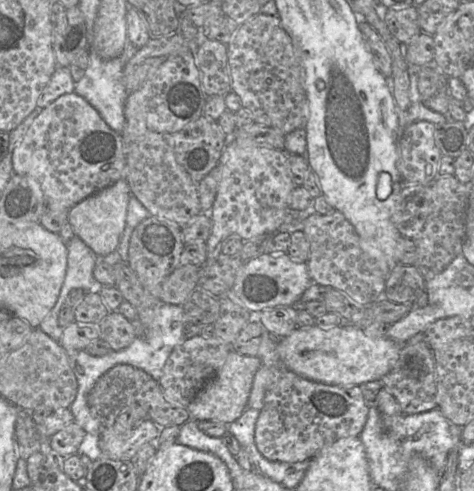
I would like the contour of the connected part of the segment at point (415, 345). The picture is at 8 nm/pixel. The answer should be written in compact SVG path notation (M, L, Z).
M424 333L417 334L401 345L399 359L381 383L395 398L405 415L419 414L437 408L434 351L424 340Z

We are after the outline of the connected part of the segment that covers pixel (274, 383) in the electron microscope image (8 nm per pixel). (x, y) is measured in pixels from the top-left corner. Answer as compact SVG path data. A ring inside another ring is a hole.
M264 337L258 358L268 370L264 405L255 424L254 442L267 460L295 463L311 460L324 447L347 437L359 437L367 422L369 408L358 386L322 384L290 371L278 354L278 340Z

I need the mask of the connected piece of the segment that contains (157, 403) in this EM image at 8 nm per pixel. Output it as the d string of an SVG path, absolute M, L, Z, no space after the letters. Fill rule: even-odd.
M118 364L100 377L89 394L88 405L103 428L114 426L118 416L130 405L142 406L148 419L161 427L182 426L191 420L186 408L175 407L165 400L158 381L143 370L128 364Z

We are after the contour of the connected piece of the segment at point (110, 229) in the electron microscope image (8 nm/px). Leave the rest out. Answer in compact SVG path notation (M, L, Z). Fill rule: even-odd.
M125 178L83 199L68 210L68 223L79 237L98 257L114 252L126 225L131 190Z

